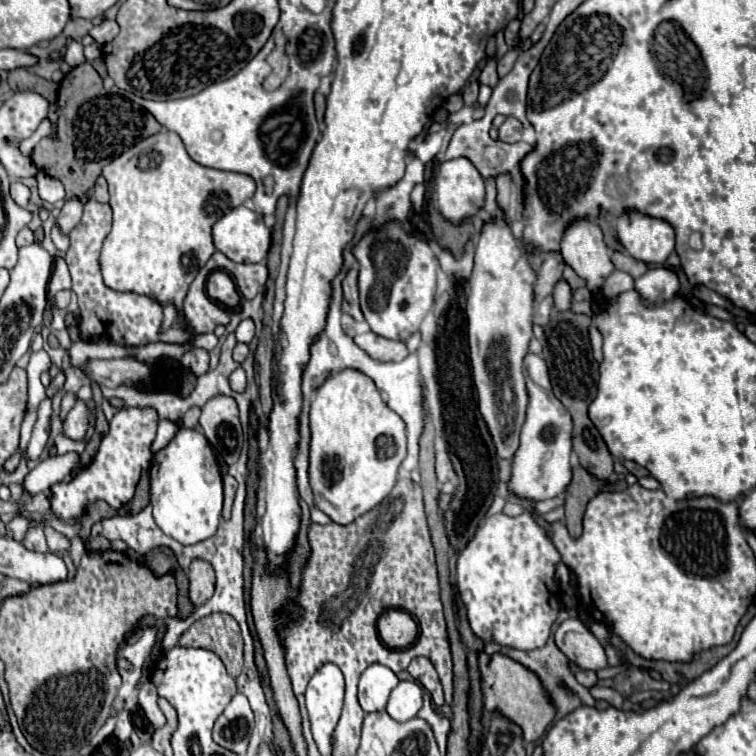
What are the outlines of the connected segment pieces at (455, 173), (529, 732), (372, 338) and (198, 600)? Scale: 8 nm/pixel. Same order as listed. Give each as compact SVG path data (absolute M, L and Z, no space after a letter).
M468 157L440 163L434 193L438 211L456 225L484 207L484 179Z
M480 653L478 661L480 661L480 673L482 673L484 709L488 713L498 709L506 717L512 717L512 721L516 721L524 729L526 743L532 743L538 737L542 737L542 733L546 731L546 727L552 723L552 719L556 715L556 707L552 705L550 695L542 687L542 681L530 669L526 669L524 665L520 665L518 661L502 655L502 653L492 655L490 661L488 661L488 657L484 657L484 653Z
M366 333L366 335L358 335L356 343L370 353L372 357L376 357L378 361L402 361L408 355L406 343L404 341L392 341L392 339L384 339L376 333Z
M194 559L190 565L190 571L188 571L188 579L190 579L190 593L188 593L190 601L194 605L206 603L212 597L214 585L216 585L212 565L202 559Z

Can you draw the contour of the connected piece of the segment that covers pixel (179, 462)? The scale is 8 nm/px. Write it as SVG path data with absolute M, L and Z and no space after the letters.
M180 429L176 437L158 453L154 453L154 461L150 467L150 483L152 483L152 497L150 505L154 511L154 519L158 527L176 539L182 545L192 545L198 541L204 541L216 533L218 519L222 513L222 475L216 463L216 457L212 453L212 447L208 445L206 437L196 429Z

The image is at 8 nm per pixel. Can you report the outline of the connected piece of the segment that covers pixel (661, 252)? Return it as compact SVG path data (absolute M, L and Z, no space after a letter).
M626 211L616 217L618 239L638 261L664 265L674 251L674 227L638 211Z

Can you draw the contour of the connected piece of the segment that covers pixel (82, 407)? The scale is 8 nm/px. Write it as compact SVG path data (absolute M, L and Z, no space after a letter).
M78 399L76 405L66 415L66 419L62 421L64 437L68 437L72 441L84 441L88 425L90 425L90 409L82 399Z

